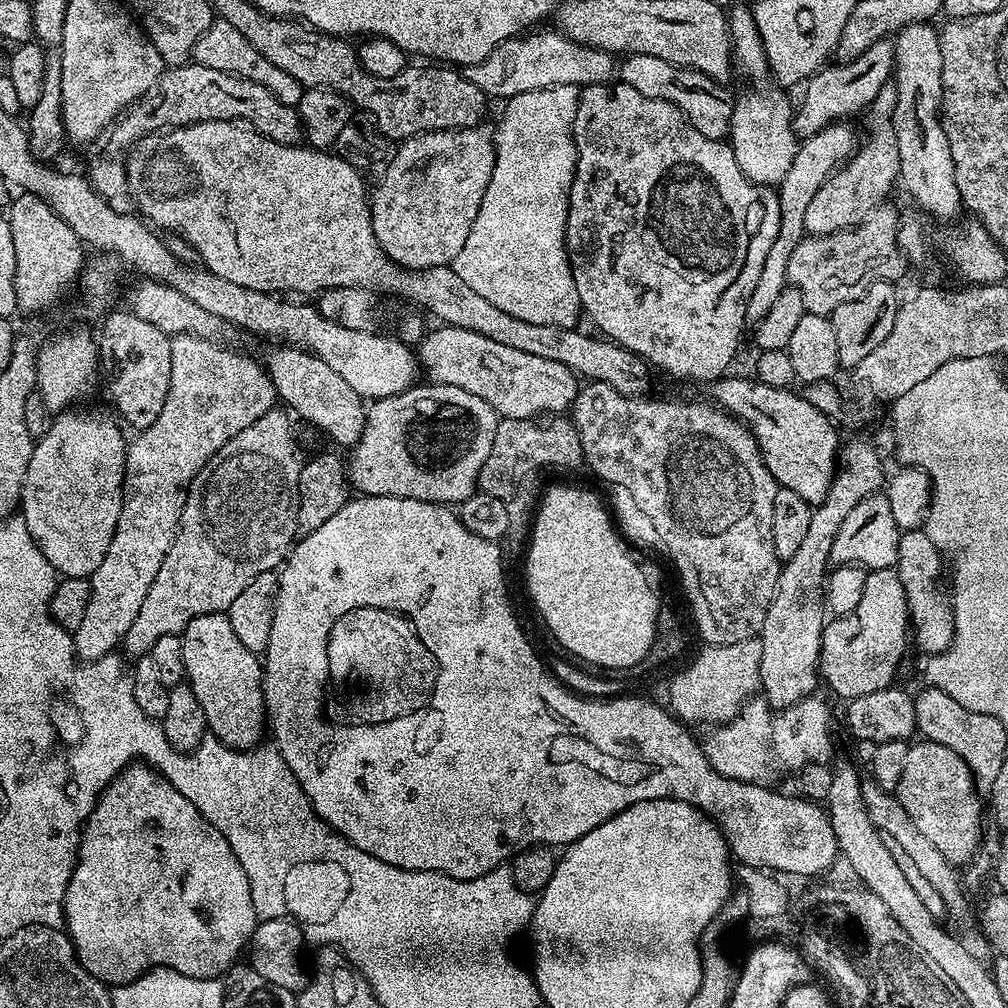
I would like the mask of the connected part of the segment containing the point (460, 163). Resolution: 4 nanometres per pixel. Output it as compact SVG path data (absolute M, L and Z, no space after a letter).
M491 127L447 128L441 132L423 132L399 141L396 153L383 165L384 177L371 193L370 207L374 238L395 264L404 268L442 268L451 265L458 250L470 236L470 226L478 218L486 186L494 174L496 142Z

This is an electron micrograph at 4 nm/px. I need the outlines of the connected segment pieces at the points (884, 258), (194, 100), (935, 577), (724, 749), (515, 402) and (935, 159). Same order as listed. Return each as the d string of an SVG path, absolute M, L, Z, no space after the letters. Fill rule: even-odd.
M885 202L875 208L858 226L825 236L805 235L794 254L790 254L789 285L802 294L805 312L831 317L842 302L854 302L874 282L899 281L904 272L906 257L898 235L902 216Z
M195 62L177 64L161 72L156 84L150 86L150 90L146 90L146 94L142 94L129 108L124 109L114 127L107 133L109 136L104 149L93 158L92 165L86 171L87 179L96 193L114 210L131 213L134 197L128 191L125 160L133 146L151 132L181 128L203 120L245 120L249 126L257 128L266 138L279 144L299 145L302 140L299 111L278 102L278 98L274 98L266 86L258 86L258 82L250 82L229 72L210 70Z
M916 530L909 536L908 533L901 535L895 570L902 578L902 586L906 590L915 647L917 644L927 654L946 652L954 638L955 618L951 599L947 595L932 596L940 588L940 560L942 554L923 530Z
M819 695L807 696L797 704L777 711L772 720L774 709L763 698L752 698L741 708L732 720L713 727L708 737L703 737L702 747L708 764L718 774L731 780L741 780L743 784L769 783L772 772L799 773L800 769L808 764L828 764L832 756L832 712L824 700L819 700Z
M436 326L433 330L425 331L424 339L418 345L418 360L428 371L427 379L433 384L445 384L446 386L458 386L462 390L466 390L466 394L474 394L474 398L482 398L482 402L486 402L494 409L497 417L506 420L531 420L540 418L543 412L552 412L548 414L564 414L571 409L572 403L576 401L576 393L578 391L578 377L575 372L570 371L566 366L562 366L562 362L554 362L550 358L538 358L538 354L522 354L522 350L514 350L514 346L502 346L502 342L494 342L494 338L486 338L486 334L478 334L474 330L462 330L451 326Z
M931 23L911 24L897 32L894 37L896 63L894 65L894 83L896 85L896 101L892 125L894 138L898 138L898 158L900 159L899 183L904 183L906 191L920 208L925 208L932 216L941 216L948 220L956 211L961 211L960 191L954 178L954 158L950 158L950 142L946 138L944 121L940 114L942 98L942 46L940 33Z

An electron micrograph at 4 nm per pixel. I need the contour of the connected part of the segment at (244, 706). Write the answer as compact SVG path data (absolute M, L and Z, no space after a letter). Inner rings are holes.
M211 612L210 614L202 614L198 618L194 618L187 624L182 633L182 658L186 662L186 670L184 675L186 682L194 690L194 698L198 698L198 703L202 705L202 710L206 714L206 722L208 723L208 732L215 739L220 740L228 748L239 748L241 750L251 750L261 743L266 736L266 709L264 707L264 670L262 660L259 655L250 650L246 650L246 646L242 646L242 641L238 639L238 634L234 634L234 626L230 626L230 618L222 612Z

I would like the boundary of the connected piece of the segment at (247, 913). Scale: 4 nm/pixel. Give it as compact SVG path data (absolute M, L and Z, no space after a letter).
M132 766L116 777L100 794L92 813L84 824L79 835L80 853L76 855L76 868L72 871L70 882L64 895L64 924L66 935L76 950L76 956L81 966L95 980L101 980L106 986L119 986L137 980L150 968L173 968L195 980L211 980L220 978L227 973L233 964L237 963L240 951L249 947L252 932L256 929L258 917L254 910L254 898L250 894L250 882L246 878L246 870L242 870L242 862L234 854L230 842L202 818L202 814L182 794L178 794L175 786L160 775L151 766Z

